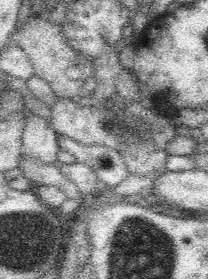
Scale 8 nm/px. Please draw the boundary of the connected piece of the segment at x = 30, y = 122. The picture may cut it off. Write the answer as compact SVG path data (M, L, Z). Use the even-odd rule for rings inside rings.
M30 112L25 119L20 154L44 163L57 160L58 134L46 118Z

